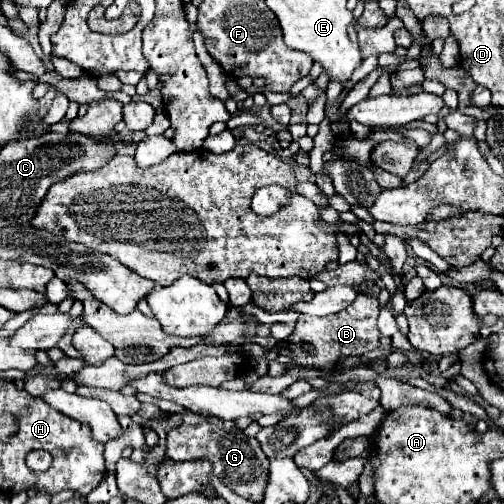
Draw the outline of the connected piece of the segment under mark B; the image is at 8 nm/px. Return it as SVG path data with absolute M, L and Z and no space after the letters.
M359 294L355 302L347 306L347 310L325 316L325 318L311 318L299 316L295 330L287 338L287 348L291 350L291 360L301 368L315 368L323 374L331 374L339 358L347 356L361 356L371 352L379 346L379 330L377 330L377 316L379 316L379 300L367 294Z

